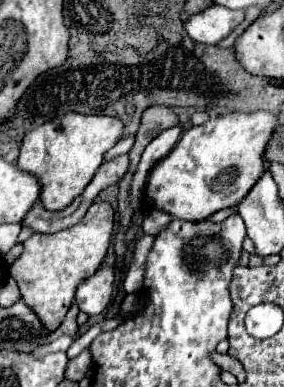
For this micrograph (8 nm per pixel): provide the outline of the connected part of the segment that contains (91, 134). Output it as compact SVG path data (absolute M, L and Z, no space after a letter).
M68 112L24 134L16 166L18 170L24 170L38 178L42 186L40 204L46 210L62 210L88 186L88 182L104 162L106 150L110 150L122 138L122 130L124 126L118 118Z

